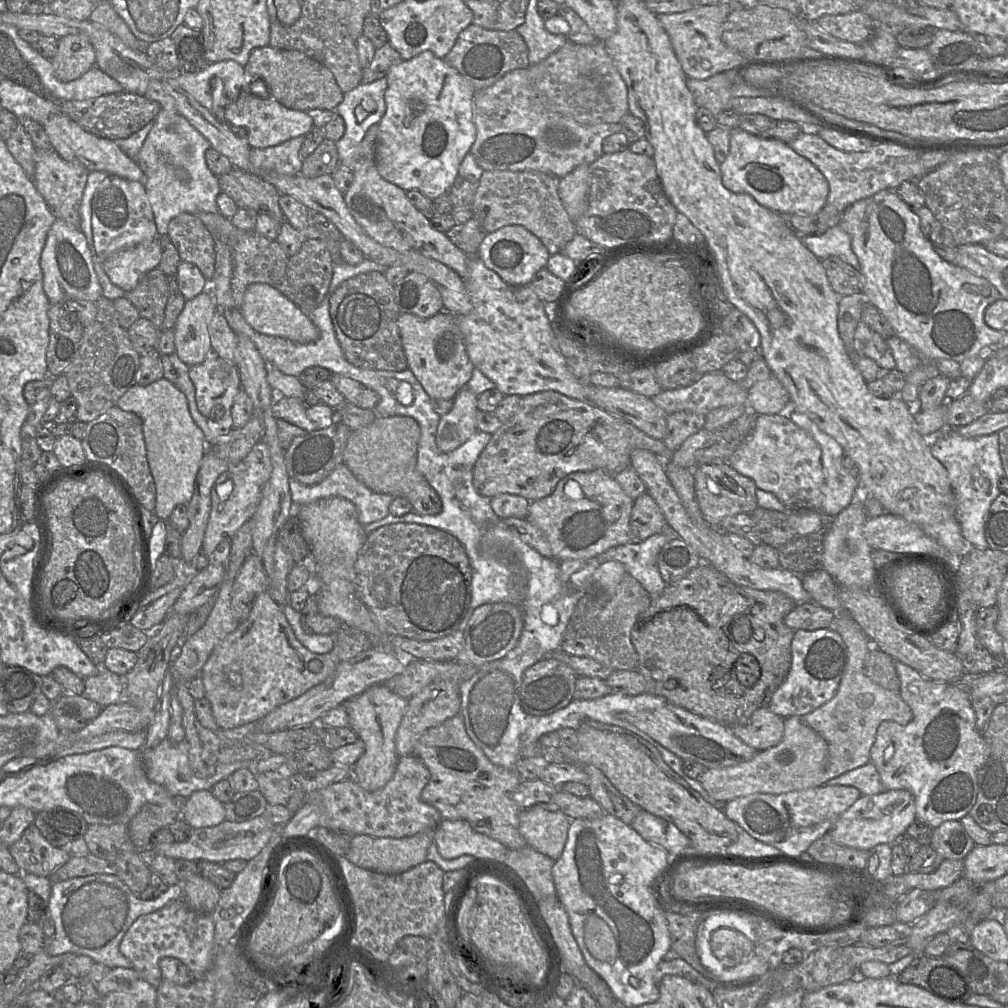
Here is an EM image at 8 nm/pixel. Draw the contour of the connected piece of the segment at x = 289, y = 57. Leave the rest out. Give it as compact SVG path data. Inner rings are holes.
M270 45L254 48L244 69L248 75L259 75L267 79L276 100L289 109L335 110L344 97L332 72L319 61L297 50L278 49Z

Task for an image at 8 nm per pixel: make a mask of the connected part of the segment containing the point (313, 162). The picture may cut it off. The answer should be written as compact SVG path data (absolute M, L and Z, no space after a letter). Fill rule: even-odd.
M325 138L310 155L303 159L300 173L306 178L315 178L325 174L333 174L338 166L336 143Z

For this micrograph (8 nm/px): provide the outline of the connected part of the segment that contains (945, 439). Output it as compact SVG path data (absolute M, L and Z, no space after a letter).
M940 429L923 437L933 456L947 470L956 501L956 519L963 537L975 548L989 548L984 523L991 503L1001 493L999 480L1005 476L999 454L998 433L966 438L954 430Z

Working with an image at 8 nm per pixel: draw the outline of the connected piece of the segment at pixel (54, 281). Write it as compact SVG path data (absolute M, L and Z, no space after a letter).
M56 218L51 225L40 259L43 274L43 290L50 304L63 304L69 299L98 301L103 296L102 288L93 266L93 253L80 228Z

